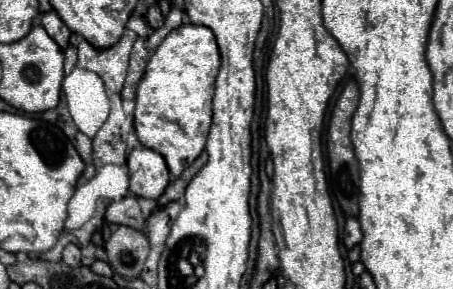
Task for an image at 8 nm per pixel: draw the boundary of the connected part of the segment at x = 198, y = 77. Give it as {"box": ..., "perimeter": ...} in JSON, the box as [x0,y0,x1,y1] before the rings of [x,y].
{"box":[134,25,220,177],"perimeter":[[[180,25],[172,29],[152,53],[146,75],[138,83],[134,131],[140,143],[158,151],[176,177],[202,153],[212,125],[214,81],[220,69],[220,51],[214,33],[202,25]]]}

